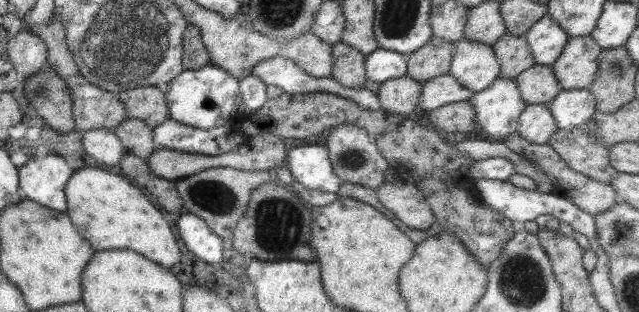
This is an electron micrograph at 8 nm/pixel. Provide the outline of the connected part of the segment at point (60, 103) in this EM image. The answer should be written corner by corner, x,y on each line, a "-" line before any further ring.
47,65
37,73
23,77
23,94
42,122
58,133
67,133
74,128
72,98
67,85

